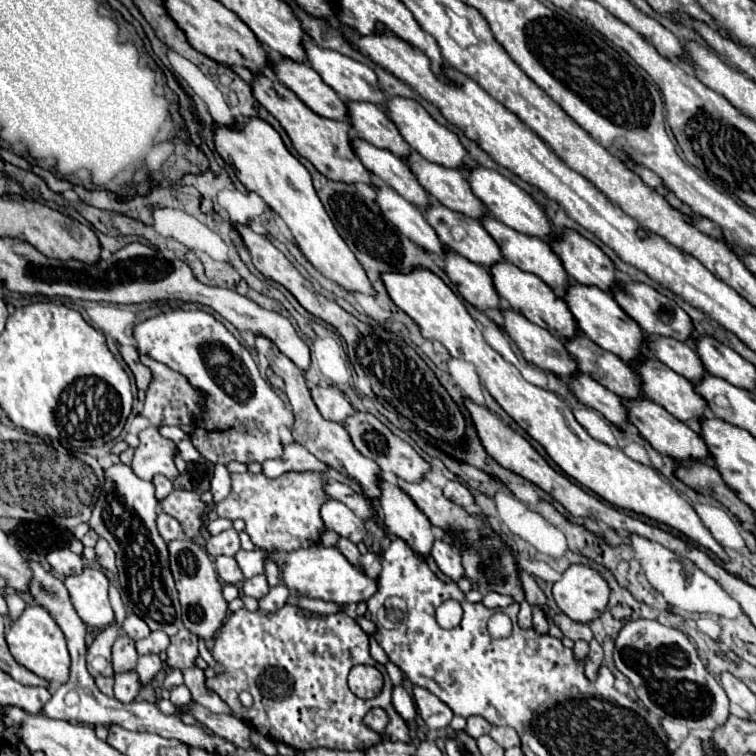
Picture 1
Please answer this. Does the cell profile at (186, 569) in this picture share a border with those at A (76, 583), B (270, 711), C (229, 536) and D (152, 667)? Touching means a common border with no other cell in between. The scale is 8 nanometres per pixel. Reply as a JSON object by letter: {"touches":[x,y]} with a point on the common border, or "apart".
{"A":"apart","B":{"touches":[221,625]},"C":{"touches":[208,554]},"D":"apart"}

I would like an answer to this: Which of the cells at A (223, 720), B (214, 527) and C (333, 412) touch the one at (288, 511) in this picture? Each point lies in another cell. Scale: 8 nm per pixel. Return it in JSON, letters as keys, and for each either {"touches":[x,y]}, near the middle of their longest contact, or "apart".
{"A":"apart","B":{"touches":[225,518]},"C":"apart"}

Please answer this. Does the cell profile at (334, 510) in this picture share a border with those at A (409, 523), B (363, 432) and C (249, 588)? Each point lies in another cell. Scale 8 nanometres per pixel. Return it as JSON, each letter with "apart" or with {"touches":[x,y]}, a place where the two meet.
{"A":"apart","B":"apart","C":"apart"}

